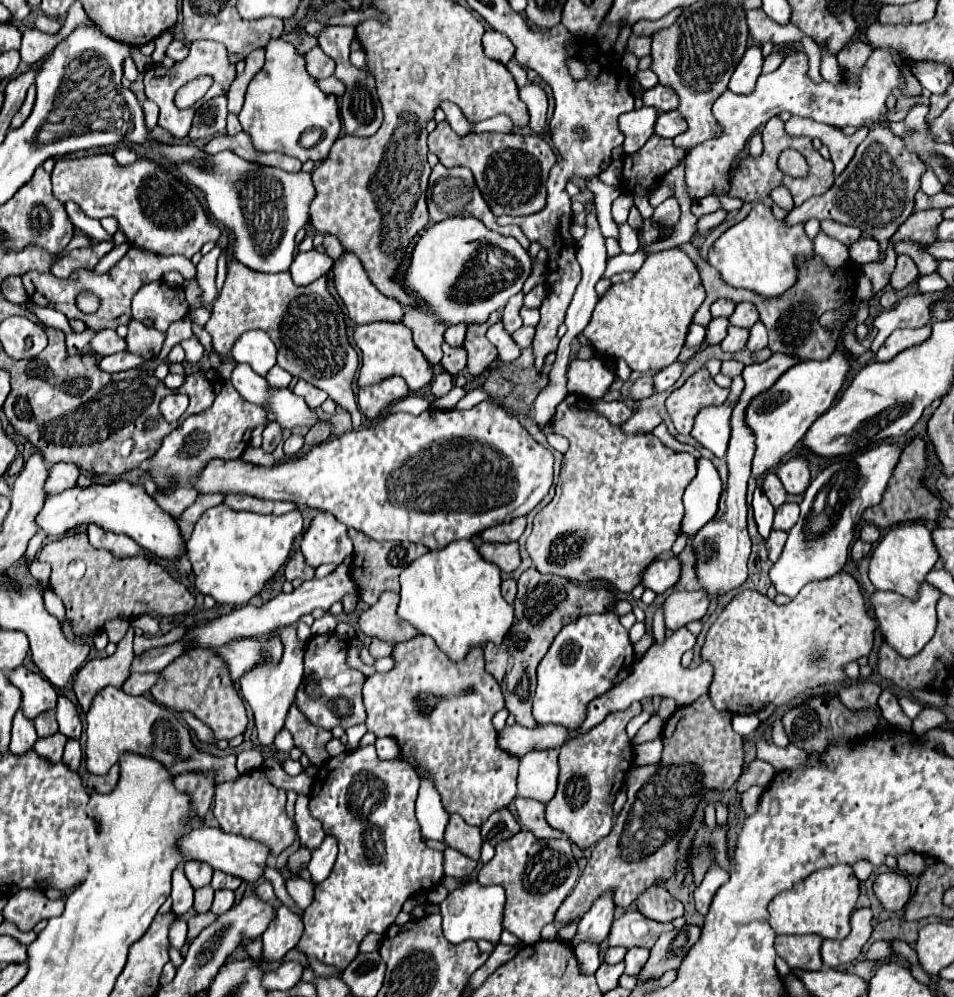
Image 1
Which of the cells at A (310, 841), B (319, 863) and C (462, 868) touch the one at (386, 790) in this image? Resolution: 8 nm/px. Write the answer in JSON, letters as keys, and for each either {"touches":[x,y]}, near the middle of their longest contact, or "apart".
{"A":{"touches":[314,816]},"B":{"touches":[335,859]},"C":{"touches":[443,864]}}

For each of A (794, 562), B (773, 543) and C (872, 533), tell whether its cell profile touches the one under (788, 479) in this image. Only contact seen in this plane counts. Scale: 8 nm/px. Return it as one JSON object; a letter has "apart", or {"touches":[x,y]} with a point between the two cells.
{"A":{"touches":[807,487]},"B":"apart","C":"apart"}

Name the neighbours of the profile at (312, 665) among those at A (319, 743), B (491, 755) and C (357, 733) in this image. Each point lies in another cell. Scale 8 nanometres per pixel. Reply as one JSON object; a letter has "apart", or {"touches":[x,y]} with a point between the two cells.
{"A":{"touches":[309,719]},"B":{"touches":[363,700]},"C":{"touches":[355,725]}}

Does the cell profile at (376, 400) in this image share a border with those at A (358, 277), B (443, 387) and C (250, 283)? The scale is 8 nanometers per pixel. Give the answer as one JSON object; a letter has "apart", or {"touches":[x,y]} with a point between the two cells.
{"A":"apart","B":"apart","C":{"touches":[359,407]}}

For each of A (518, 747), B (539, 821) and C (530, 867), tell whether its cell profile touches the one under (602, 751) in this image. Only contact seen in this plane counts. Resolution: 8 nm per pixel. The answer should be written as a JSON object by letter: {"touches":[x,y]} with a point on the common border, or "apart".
{"A":{"touches":[565,743]},"B":{"touches":[550,824]},"C":{"touches":[569,840]}}

